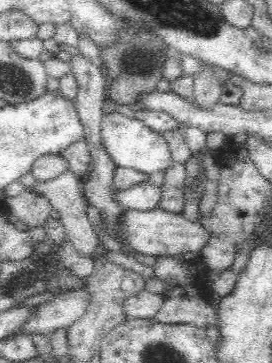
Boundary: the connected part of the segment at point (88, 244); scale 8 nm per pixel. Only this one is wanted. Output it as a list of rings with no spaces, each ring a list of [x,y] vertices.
[[[66,168],[62,174],[58,174],[56,178],[44,180],[42,182],[36,181],[34,185],[30,186],[32,192],[36,195],[42,195],[50,201],[50,206],[53,212],[60,213],[61,223],[64,225],[66,240],[70,241],[74,246],[74,250],[82,256],[95,256],[101,249],[102,241],[98,238],[92,223],[86,217],[86,208],[88,206],[87,198],[83,195],[81,184],[83,178],[78,177],[69,168]]]

